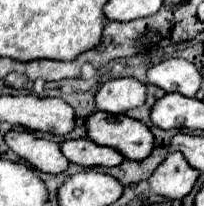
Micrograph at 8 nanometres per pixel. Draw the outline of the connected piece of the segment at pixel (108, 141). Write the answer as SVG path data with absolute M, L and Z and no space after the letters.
M95 112L87 118L87 132L99 146L115 148L125 158L137 162L145 160L155 146L153 132L143 122L129 118L127 114Z

